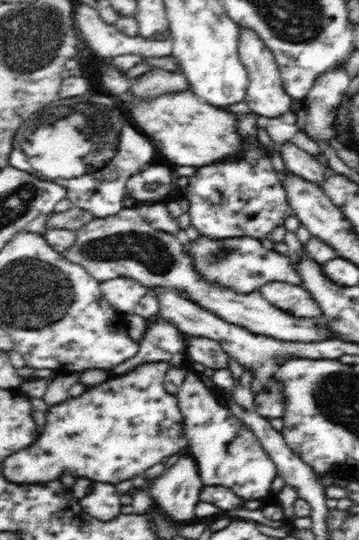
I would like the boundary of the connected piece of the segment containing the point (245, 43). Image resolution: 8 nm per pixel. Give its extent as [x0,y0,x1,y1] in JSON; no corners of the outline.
[238,27,292,117]

